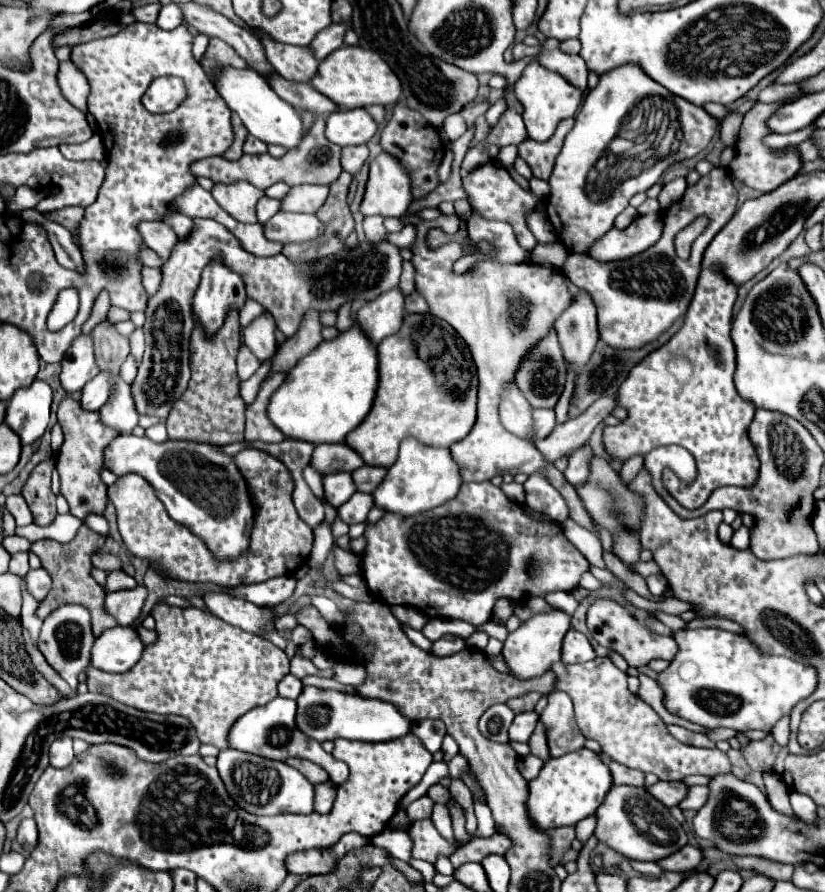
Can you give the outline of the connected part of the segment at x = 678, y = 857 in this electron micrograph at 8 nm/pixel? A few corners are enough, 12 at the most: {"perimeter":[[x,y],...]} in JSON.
{"perimeter":[[685,845],[657,863],[665,871],[695,871],[701,849]]}

